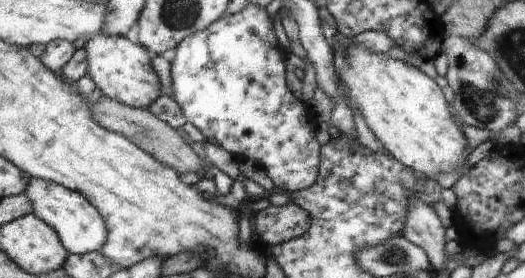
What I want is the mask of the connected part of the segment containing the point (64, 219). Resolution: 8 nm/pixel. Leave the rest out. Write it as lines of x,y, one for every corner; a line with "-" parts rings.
29,176
29,184
23,194
31,200
33,214
55,230
68,253
91,257
98,254
103,244
107,242
107,226
103,216
78,192
69,190
61,184

